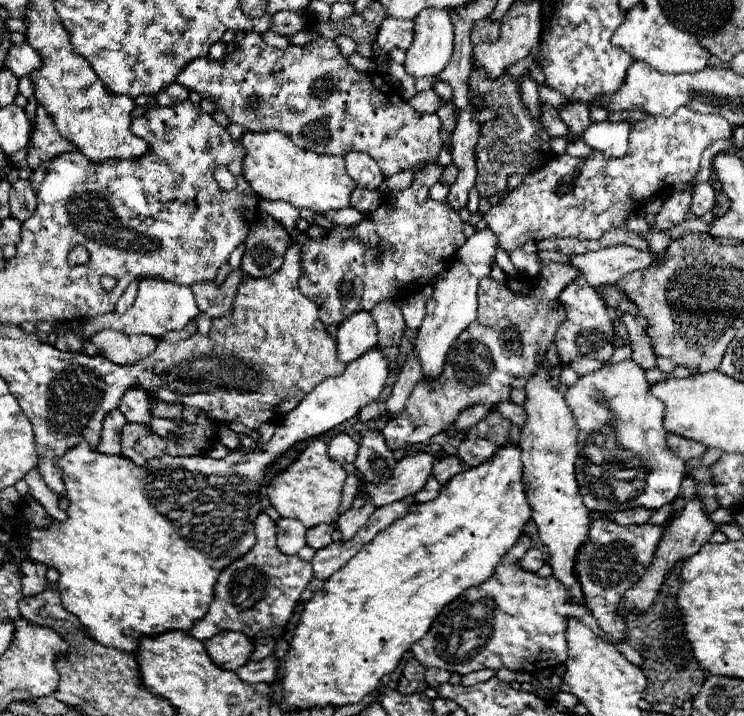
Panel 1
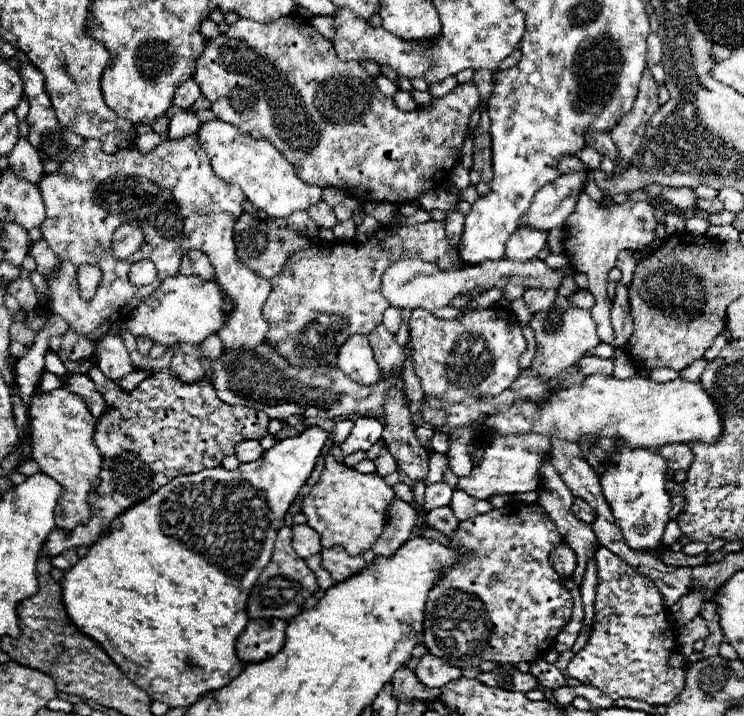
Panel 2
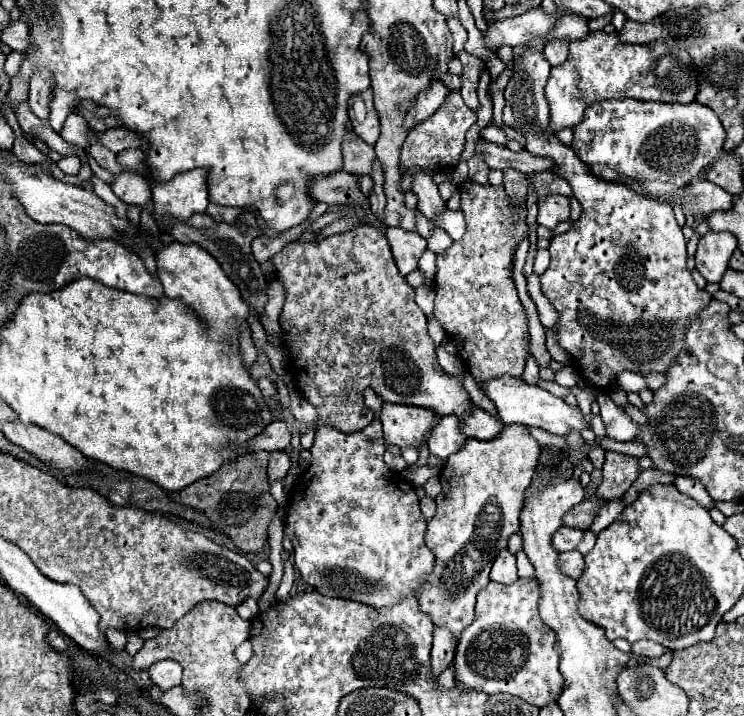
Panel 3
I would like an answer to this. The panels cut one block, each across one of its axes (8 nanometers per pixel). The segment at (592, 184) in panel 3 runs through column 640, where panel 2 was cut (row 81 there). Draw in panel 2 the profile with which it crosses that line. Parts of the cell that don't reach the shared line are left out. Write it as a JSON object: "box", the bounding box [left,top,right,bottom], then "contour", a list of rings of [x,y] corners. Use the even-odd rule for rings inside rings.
{"box":[194,16,480,204],"contour":[[[282,16],[282,18],[278,18],[274,22],[268,22],[268,24],[260,24],[260,22],[248,20],[248,18],[236,20],[234,24],[228,26],[228,30],[224,34],[218,34],[216,38],[206,42],[206,46],[204,46],[204,50],[202,50],[200,58],[198,58],[198,64],[196,64],[194,80],[196,80],[196,84],[200,84],[202,96],[210,100],[210,104],[212,104],[210,110],[216,114],[218,120],[234,124],[246,136],[252,136],[256,140],[272,142],[276,148],[280,148],[280,152],[284,152],[284,158],[296,168],[296,176],[302,182],[306,182],[310,186],[322,186],[322,188],[324,186],[334,186],[334,188],[340,188],[346,194],[356,196],[356,198],[366,196],[366,202],[402,204],[402,202],[410,202],[410,200],[418,198],[424,190],[428,192],[430,188],[440,188],[448,180],[450,170],[458,164],[460,148],[462,148],[462,142],[464,142],[464,136],[466,136],[466,128],[468,128],[468,118],[470,118],[472,110],[478,106],[478,102],[480,102],[478,88],[472,82],[468,82],[468,84],[458,84],[450,94],[446,94],[442,98],[434,98],[430,110],[402,112],[402,110],[396,108],[392,98],[384,96],[378,90],[374,78],[362,68],[362,64],[358,64],[358,62],[342,62],[336,56],[334,46],[314,26],[310,26],[302,18],[292,18],[292,16]]]}

